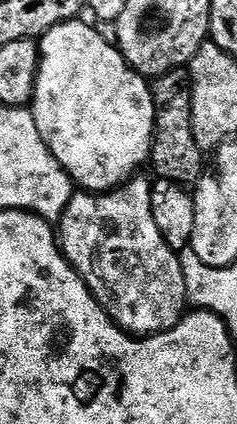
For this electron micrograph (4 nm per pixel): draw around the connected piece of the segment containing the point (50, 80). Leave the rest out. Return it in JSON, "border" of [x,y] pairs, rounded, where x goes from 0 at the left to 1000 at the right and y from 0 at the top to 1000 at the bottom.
{"border":[[[354,45],[283,50],[257,59],[232,59],[211,73],[194,73],[181,87],[165,90],[169,165],[160,167],[152,212],[135,226],[127,255],[143,271],[143,290],[160,290],[160,318],[177,318],[194,347],[228,366],[228,375],[245,375],[253,392],[304,415],[308,429],[342,448],[376,455],[460,455],[468,446],[498,446],[527,427],[544,425],[586,401],[574,399],[586,389],[620,392],[629,387],[641,366],[641,325],[658,318],[658,255],[650,252],[650,233],[641,231],[637,198],[629,198],[599,175],[570,172],[540,156],[540,142],[506,127],[485,104],[460,90],[451,97],[401,68],[409,61],[401,57],[388,59],[367,59]]]}

